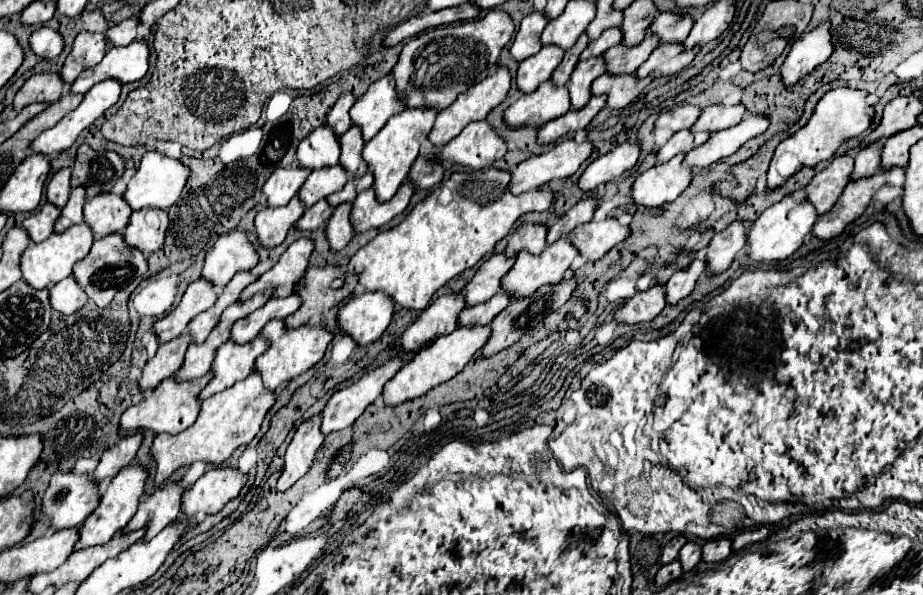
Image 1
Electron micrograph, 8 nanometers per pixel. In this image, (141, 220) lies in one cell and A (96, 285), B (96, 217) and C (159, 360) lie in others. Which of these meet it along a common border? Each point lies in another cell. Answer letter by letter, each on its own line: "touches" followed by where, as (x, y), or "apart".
A: touches (129, 243)
B: touches (128, 222)
C: apart

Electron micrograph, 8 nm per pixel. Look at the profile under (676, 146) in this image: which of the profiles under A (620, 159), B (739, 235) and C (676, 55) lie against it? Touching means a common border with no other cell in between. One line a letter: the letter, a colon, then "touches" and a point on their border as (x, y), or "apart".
A: apart
B: apart
C: apart

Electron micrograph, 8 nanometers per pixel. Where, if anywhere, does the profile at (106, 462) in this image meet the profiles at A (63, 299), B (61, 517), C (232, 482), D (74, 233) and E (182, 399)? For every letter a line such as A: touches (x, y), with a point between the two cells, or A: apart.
A: apart
B: touches (95, 482)
C: apart
D: apart
E: touches (133, 432)

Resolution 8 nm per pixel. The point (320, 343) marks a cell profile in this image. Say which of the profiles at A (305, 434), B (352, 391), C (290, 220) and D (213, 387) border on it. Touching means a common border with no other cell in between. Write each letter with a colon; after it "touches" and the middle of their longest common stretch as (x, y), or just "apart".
A: apart
B: apart
C: apart
D: touches (262, 352)

